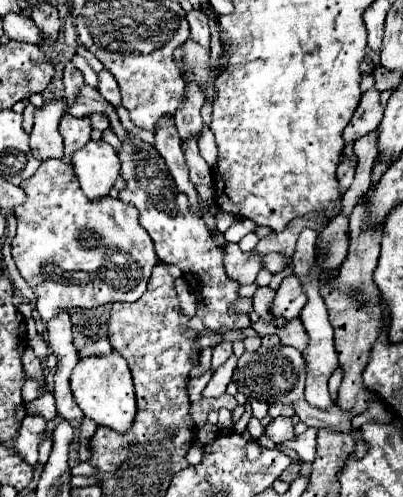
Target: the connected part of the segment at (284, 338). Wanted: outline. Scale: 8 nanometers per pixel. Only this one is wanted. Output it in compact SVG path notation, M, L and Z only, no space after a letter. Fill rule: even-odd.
M299 318L291 320L287 324L287 328L279 330L279 338L281 338L281 342L285 346L293 346L299 352L305 352L305 348L309 346L309 336L307 336L307 332L305 332L305 328L303 328L303 324L301 324Z

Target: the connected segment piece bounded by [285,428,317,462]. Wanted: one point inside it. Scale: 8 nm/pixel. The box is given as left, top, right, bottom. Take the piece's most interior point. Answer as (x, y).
(304, 444)

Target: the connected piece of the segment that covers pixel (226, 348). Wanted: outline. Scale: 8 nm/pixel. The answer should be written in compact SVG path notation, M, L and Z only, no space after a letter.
M221 342L213 348L213 364L211 364L211 370L215 372L229 356L233 354L233 348L231 348L231 342Z

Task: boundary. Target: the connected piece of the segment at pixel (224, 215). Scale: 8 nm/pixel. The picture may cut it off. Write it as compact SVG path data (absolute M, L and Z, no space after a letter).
M218 209L216 214L216 227L218 231L224 233L233 224L235 219L234 215Z

